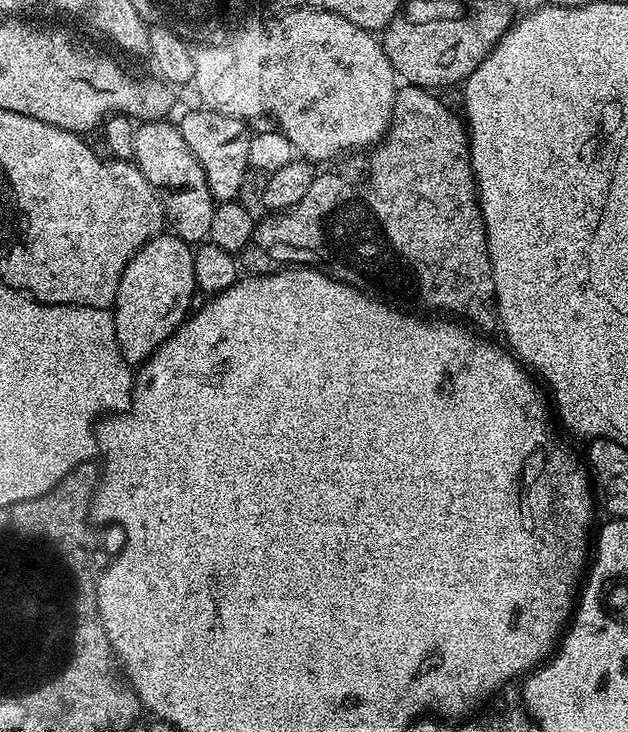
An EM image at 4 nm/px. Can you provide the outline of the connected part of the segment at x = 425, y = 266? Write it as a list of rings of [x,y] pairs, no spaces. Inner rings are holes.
[[[401,87],[396,93],[396,105],[392,107],[392,124],[388,128],[388,133],[384,135],[379,144],[375,145],[374,151],[371,153],[371,155],[373,154],[372,160],[370,156],[370,163],[366,168],[368,184],[353,182],[340,174],[337,176],[317,175],[316,180],[310,182],[310,190],[306,193],[306,198],[302,198],[302,202],[298,202],[298,206],[288,208],[285,212],[273,212],[265,215],[265,220],[261,219],[257,223],[250,242],[238,256],[243,271],[248,274],[271,274],[281,266],[319,266],[333,280],[340,280],[352,288],[359,288],[385,302],[391,302],[393,305],[408,306],[404,304],[413,304],[414,307],[421,308],[421,310],[416,309],[421,313],[447,314],[449,317],[459,318],[461,321],[467,322],[476,330],[495,329],[498,317],[496,315],[494,274],[490,266],[488,239],[480,209],[480,197],[476,194],[476,179],[472,173],[472,155],[468,149],[468,129],[465,121],[457,113],[456,117],[436,96],[439,95],[433,94],[426,88]]]

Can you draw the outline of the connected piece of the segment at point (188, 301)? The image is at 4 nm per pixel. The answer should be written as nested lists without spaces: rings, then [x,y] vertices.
[[[161,234],[153,240],[147,240],[136,251],[134,258],[130,258],[130,262],[122,274],[122,282],[118,282],[116,303],[111,309],[118,346],[122,350],[125,364],[129,366],[143,364],[175,334],[176,329],[184,323],[189,315],[190,309],[193,307],[192,295],[197,295],[198,292],[193,253],[193,249],[185,240],[178,239],[174,234]]]

